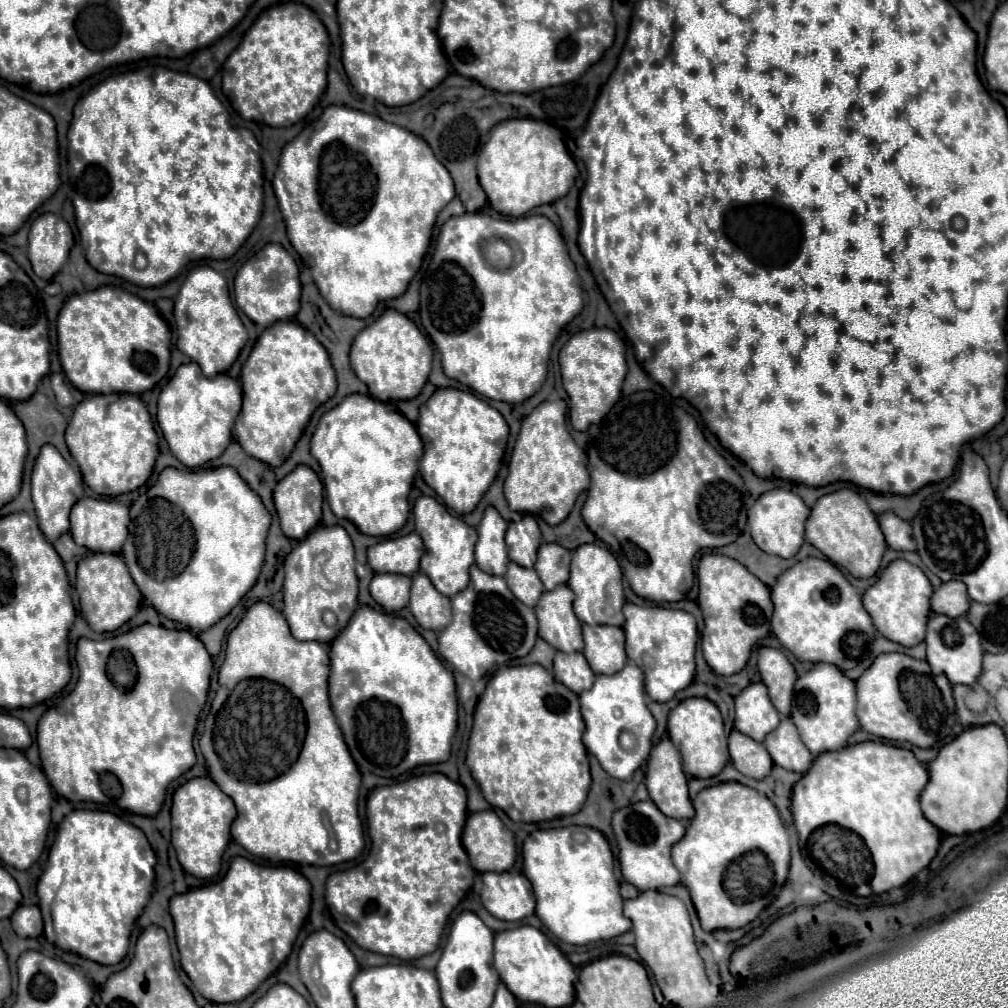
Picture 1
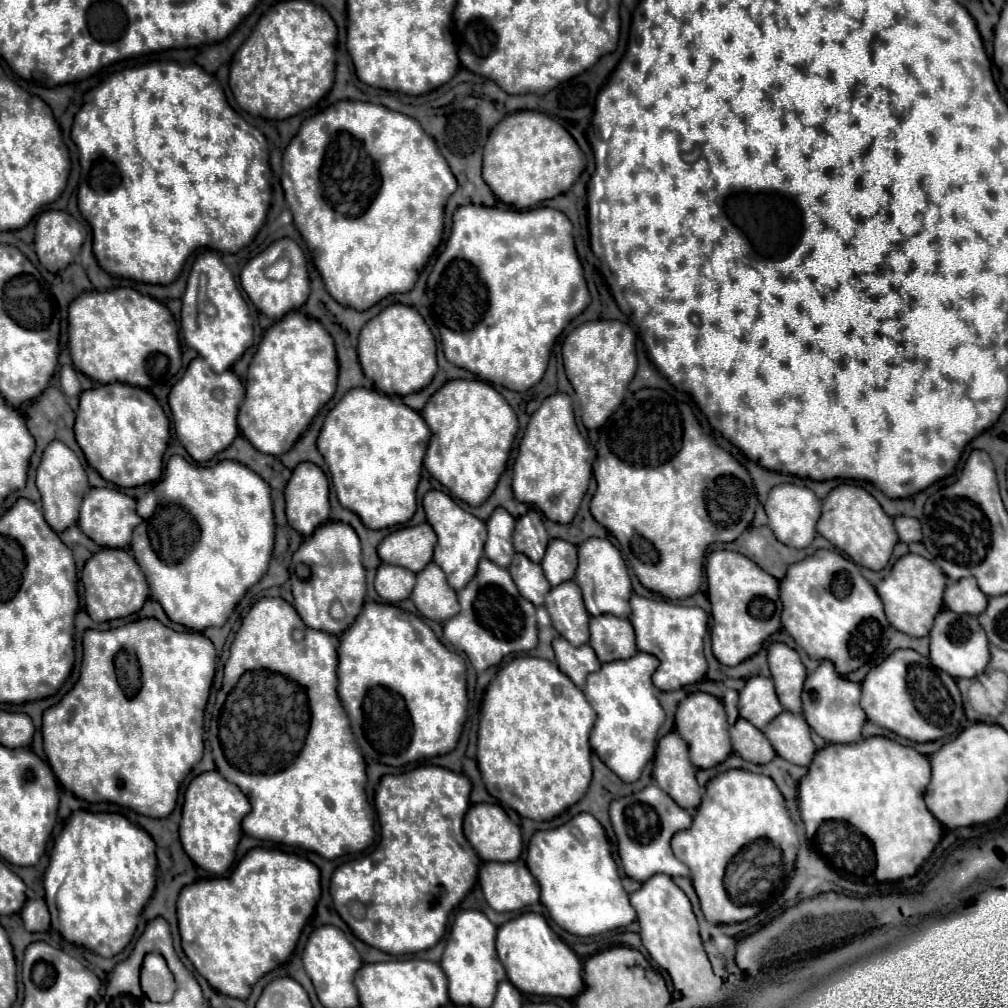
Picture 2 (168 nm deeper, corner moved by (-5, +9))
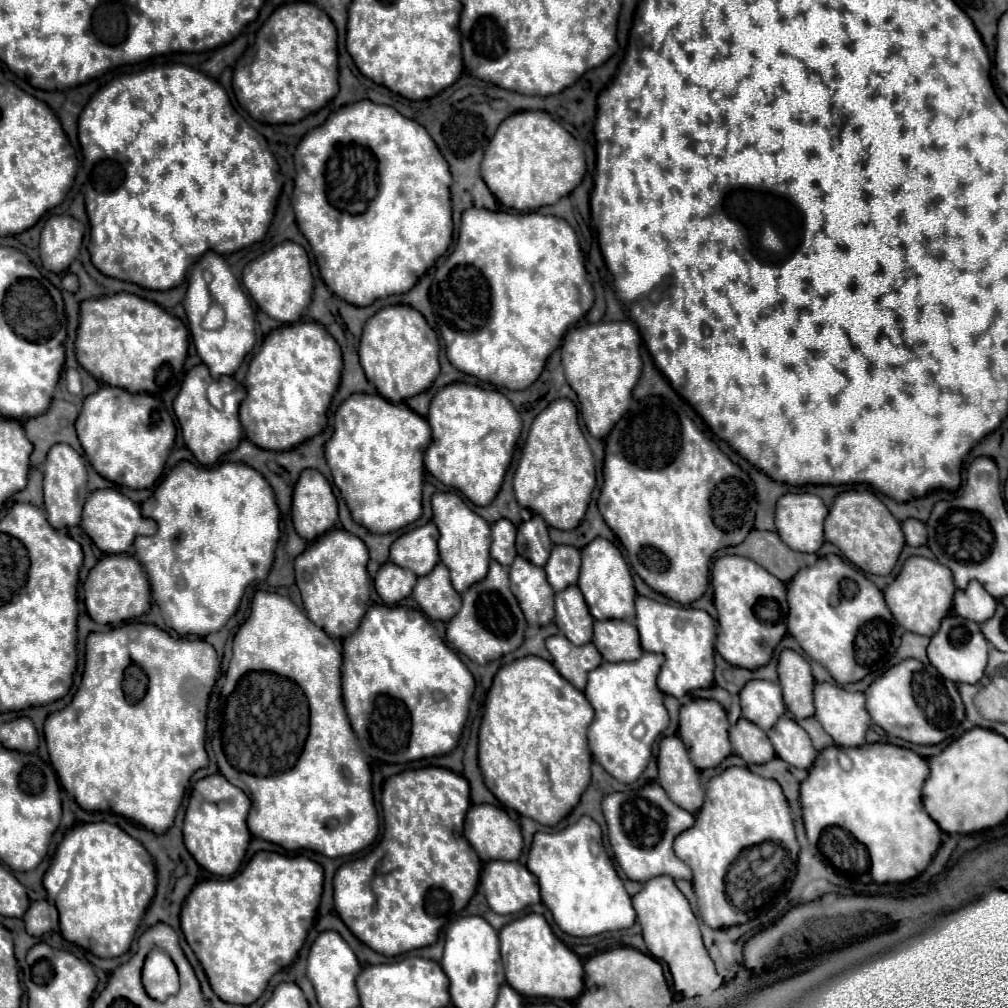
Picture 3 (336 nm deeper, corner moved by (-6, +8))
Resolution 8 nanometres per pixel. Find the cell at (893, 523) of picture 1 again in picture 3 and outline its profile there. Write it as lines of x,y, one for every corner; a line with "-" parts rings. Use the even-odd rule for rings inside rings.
909,518
905,522
901,522
903,526
903,534
905,534
905,540
909,546
923,546
927,544
927,532
925,532
925,524
915,520
915,518

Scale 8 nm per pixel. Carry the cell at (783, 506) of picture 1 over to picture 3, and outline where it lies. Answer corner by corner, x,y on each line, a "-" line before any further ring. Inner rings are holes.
785,494
777,502
775,526
791,550
813,554
825,542
821,520
825,522
827,514
827,506
815,494

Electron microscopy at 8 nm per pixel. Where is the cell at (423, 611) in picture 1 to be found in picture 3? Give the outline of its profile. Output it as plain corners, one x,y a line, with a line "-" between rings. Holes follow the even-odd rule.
437,564
431,574
421,576
413,588
413,598
431,620
449,622
461,608
461,594
455,592
449,570

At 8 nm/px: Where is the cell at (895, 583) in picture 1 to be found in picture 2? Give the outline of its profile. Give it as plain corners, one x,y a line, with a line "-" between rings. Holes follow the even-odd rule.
908,553
900,557
890,569
888,577
884,577
876,585
876,593
880,595
888,623
892,623
894,629
910,637
926,637
932,629
936,613
942,609
944,587
946,587
946,575
940,571
940,567
936,567
926,557

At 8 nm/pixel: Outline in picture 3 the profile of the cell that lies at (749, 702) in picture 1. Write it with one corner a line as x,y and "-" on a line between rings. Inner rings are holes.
751,680
741,690
739,698
743,718
757,724
765,732
785,714
781,686
775,682

